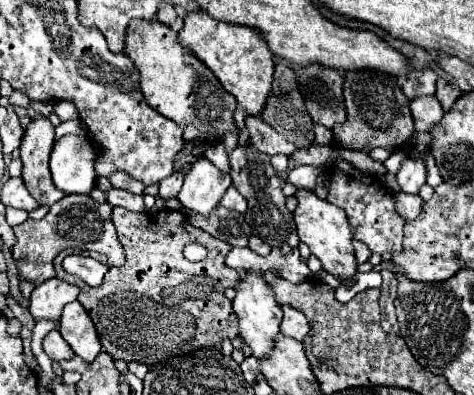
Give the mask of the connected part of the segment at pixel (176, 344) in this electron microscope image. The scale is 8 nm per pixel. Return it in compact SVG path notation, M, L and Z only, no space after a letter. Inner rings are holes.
M114 207L112 221L116 225L118 239L124 245L126 263L122 267L108 269L100 287L90 287L76 279L76 285L80 287L78 301L92 317L102 341L102 349L108 355L112 355L112 359L140 361L140 363L146 361L148 365L156 365L166 357L184 355L196 351L198 347L212 347L212 345L220 347L220 341L224 337L230 339L238 337L239 325L232 309L232 301L226 299L222 293L226 287L234 285L232 279L228 283L228 277L240 277L236 269L230 269L226 265L226 255L232 249L228 243L210 237L202 229L192 227L184 213L170 209L162 209L158 213L132 213L122 207ZM186 243L202 243L208 249L208 257L200 263L192 263L184 259L182 249Z

